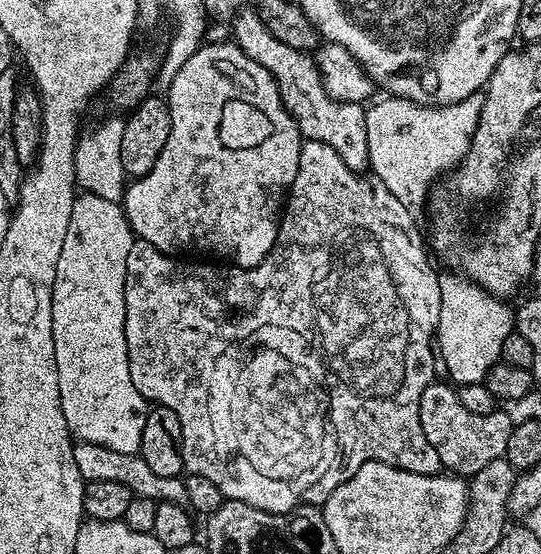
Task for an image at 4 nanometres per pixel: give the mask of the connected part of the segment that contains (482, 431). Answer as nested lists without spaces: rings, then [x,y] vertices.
[[[430,382],[423,392],[423,400],[419,400],[419,424],[423,424],[423,436],[427,436],[427,440],[431,440],[431,448],[439,452],[439,460],[446,471],[457,476],[472,476],[479,472],[479,468],[491,464],[491,460],[505,456],[515,418],[505,408],[494,408],[490,414],[467,412],[456,389],[442,382]]]

